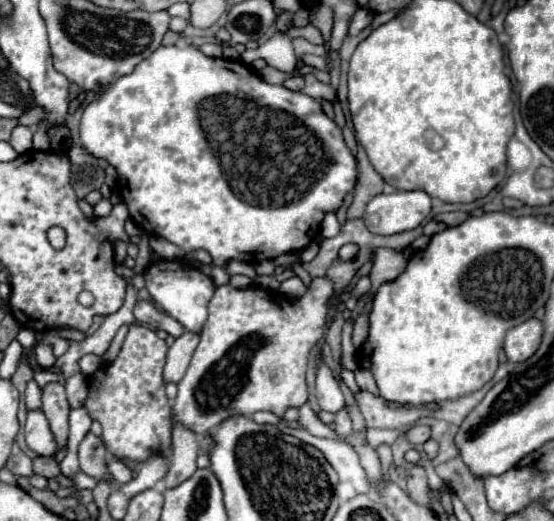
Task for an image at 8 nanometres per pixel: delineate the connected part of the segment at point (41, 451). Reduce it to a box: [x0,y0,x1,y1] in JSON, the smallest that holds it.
[25,410,55,456]

